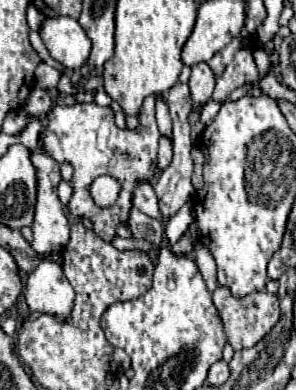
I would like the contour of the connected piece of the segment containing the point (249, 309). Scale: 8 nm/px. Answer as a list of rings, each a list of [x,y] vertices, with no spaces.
[[[217,287],[213,293],[213,303],[217,307],[221,321],[223,321],[225,335],[227,335],[227,341],[231,343],[233,351],[241,351],[241,349],[257,345],[273,329],[273,325],[279,321],[279,299],[277,299],[277,295],[253,293],[253,295],[247,295],[243,299],[235,299],[235,297],[231,297],[231,293],[227,289]]]

